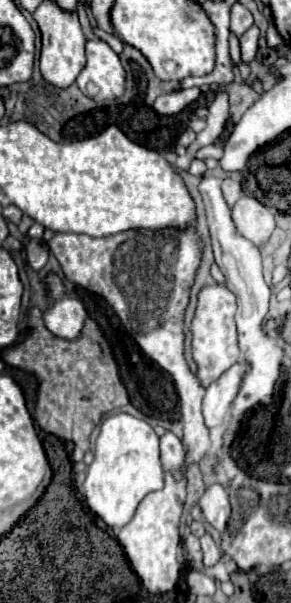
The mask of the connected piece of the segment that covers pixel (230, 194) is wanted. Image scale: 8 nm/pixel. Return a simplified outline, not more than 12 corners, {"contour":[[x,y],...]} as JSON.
{"contour":[[226,177],[222,181],[224,197],[232,207],[242,195],[240,179]]}

